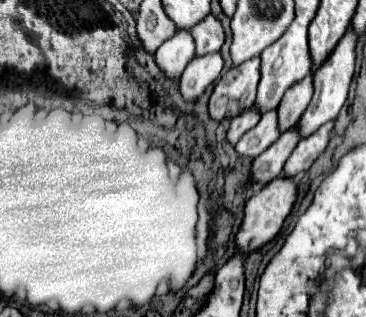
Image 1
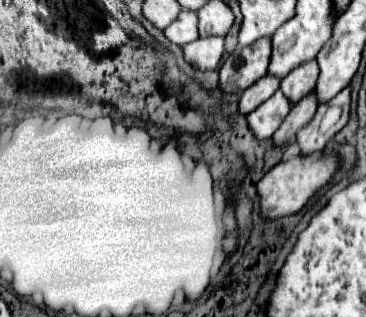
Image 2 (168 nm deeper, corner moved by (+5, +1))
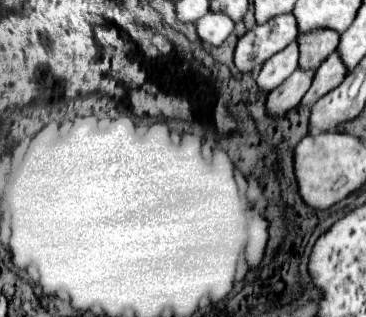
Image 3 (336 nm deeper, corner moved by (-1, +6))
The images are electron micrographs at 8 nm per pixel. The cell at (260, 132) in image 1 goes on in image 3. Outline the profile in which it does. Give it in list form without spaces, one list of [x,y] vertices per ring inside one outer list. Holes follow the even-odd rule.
[[[295,70],[283,84],[279,84],[275,90],[269,92],[267,98],[267,112],[271,116],[283,118],[283,114],[287,114],[287,110],[295,108],[301,98],[305,96],[305,92],[311,86],[315,70]]]

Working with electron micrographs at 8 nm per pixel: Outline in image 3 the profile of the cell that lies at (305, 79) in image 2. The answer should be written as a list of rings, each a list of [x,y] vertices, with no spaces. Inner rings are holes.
[[[315,28],[307,34],[299,34],[299,68],[317,70],[323,58],[327,58],[327,54],[331,54],[331,50],[337,48],[339,36],[339,32],[329,28]]]

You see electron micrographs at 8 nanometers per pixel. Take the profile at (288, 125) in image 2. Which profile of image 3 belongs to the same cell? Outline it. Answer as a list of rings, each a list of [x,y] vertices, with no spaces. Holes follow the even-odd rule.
[[[335,50],[333,54],[329,54],[325,58],[325,62],[315,72],[313,84],[307,90],[307,94],[303,96],[301,106],[313,106],[317,102],[317,98],[323,96],[323,94],[327,94],[327,92],[331,92],[345,78],[345,74],[347,74],[347,68],[345,68],[339,52]]]

